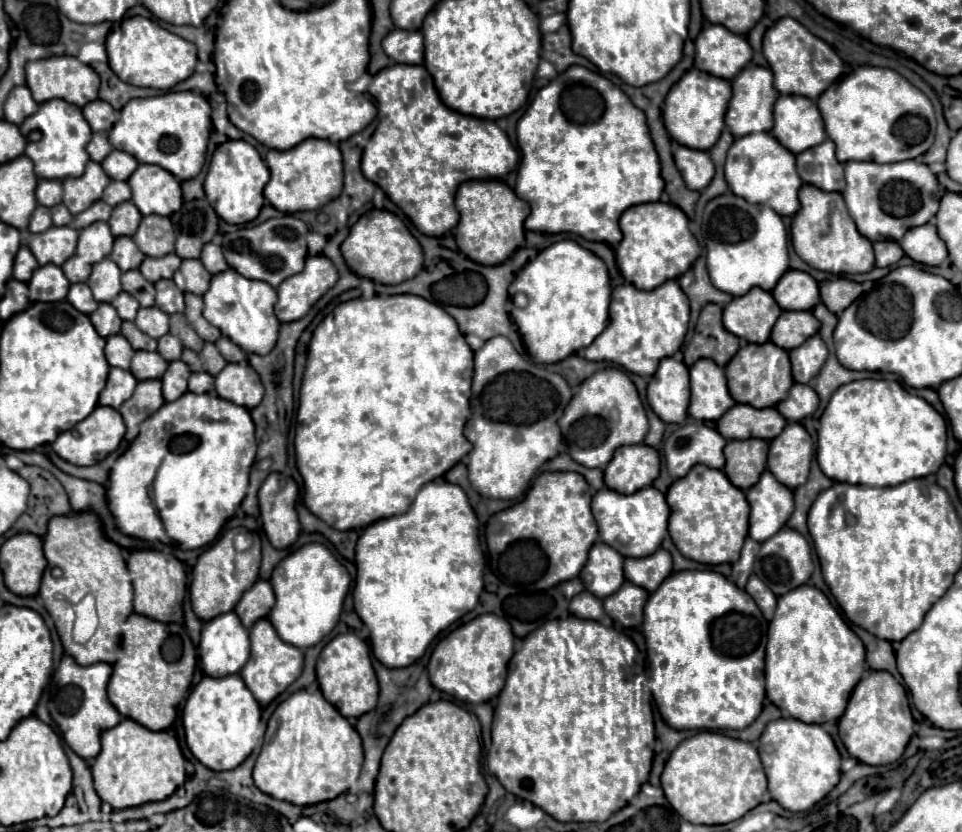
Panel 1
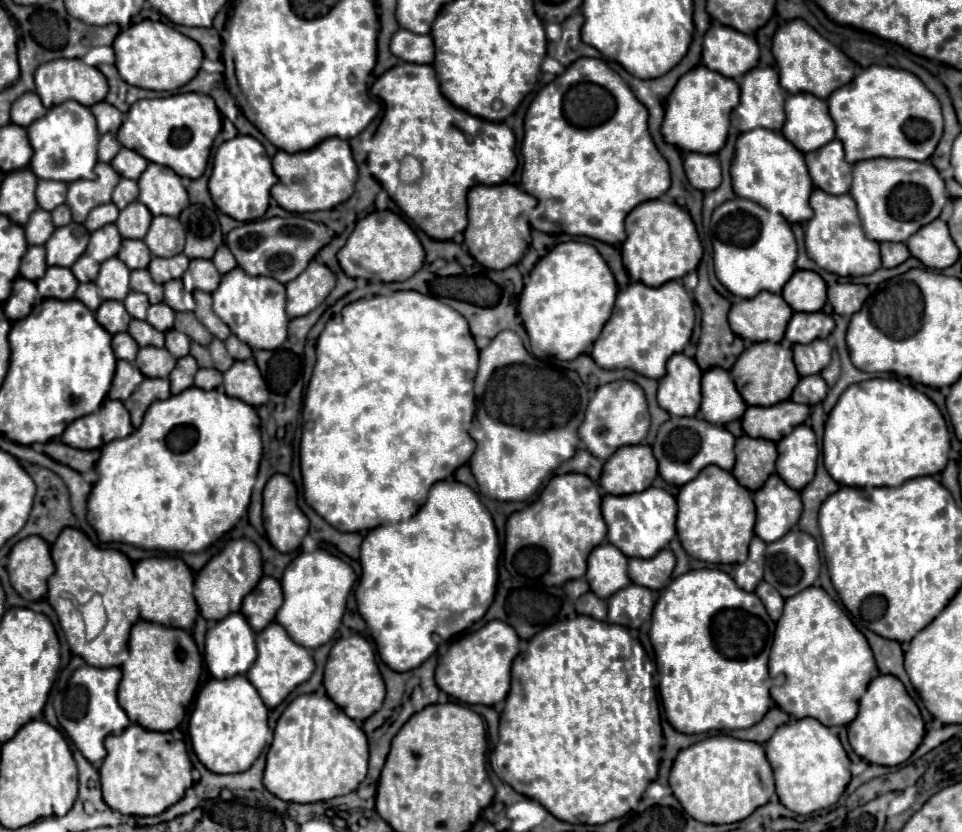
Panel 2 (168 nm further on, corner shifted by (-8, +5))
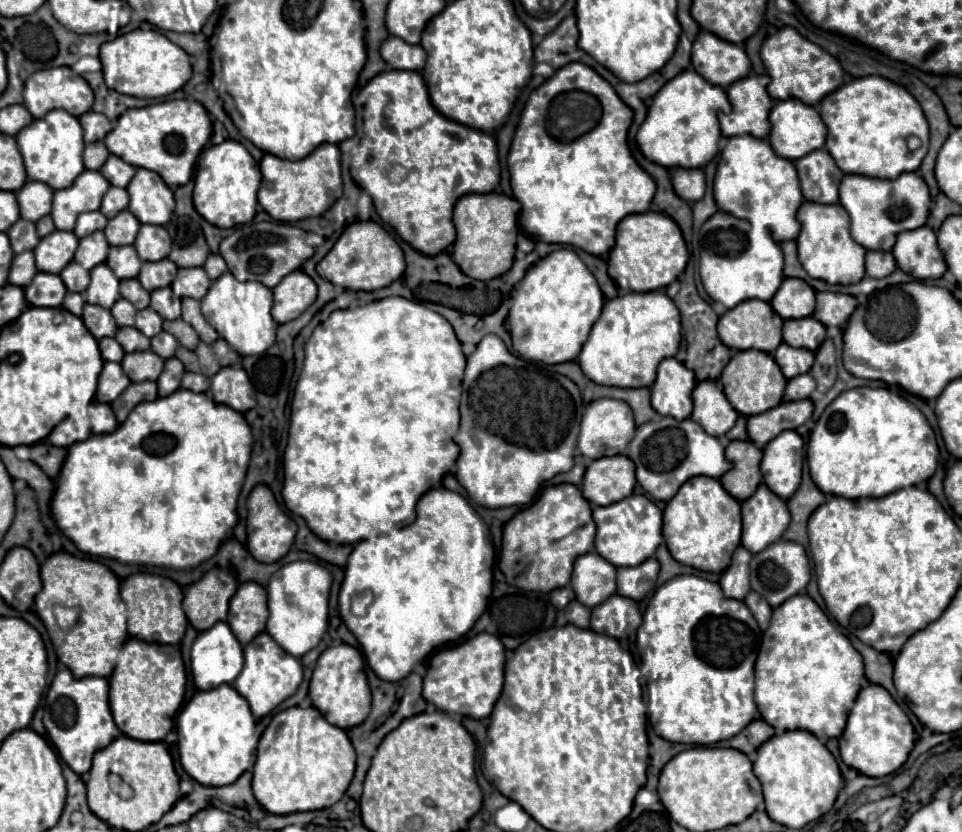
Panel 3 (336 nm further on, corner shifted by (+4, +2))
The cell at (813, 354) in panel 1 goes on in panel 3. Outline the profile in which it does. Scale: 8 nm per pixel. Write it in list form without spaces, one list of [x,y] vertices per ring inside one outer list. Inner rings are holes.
[[[781,343],[779,349],[773,353],[773,357],[775,357],[777,365],[781,367],[783,375],[787,379],[791,379],[791,377],[803,375],[811,369],[815,353],[809,349],[795,349],[795,347],[789,347],[787,343]]]

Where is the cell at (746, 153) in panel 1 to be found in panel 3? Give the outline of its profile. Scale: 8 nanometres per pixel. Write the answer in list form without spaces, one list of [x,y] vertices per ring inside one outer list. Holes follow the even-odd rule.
[[[753,135],[729,137],[717,163],[713,191],[721,211],[733,211],[733,215],[741,215],[741,219],[749,219],[749,223],[765,225],[777,241],[795,239],[801,229],[801,223],[797,223],[795,217],[797,207],[803,203],[797,169],[789,159],[775,155],[765,139]]]

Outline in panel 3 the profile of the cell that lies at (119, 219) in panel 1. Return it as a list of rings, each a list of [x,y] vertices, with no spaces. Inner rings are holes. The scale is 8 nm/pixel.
[[[125,209],[117,213],[113,219],[109,219],[105,227],[105,237],[111,245],[133,245],[139,227],[141,223],[137,221],[137,217]]]

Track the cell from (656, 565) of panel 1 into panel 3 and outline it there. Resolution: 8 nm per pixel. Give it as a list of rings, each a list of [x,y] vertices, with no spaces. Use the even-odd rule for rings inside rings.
[[[655,557],[643,561],[637,567],[619,567],[617,593],[641,601],[651,589],[655,589],[657,573],[659,573],[659,561]]]

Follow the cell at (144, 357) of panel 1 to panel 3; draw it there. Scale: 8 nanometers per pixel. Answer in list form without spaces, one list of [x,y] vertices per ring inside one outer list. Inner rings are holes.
[[[135,351],[135,353],[127,353],[125,359],[121,361],[121,367],[125,371],[125,375],[129,375],[131,381],[155,381],[161,371],[163,371],[165,361],[155,355],[153,351]]]

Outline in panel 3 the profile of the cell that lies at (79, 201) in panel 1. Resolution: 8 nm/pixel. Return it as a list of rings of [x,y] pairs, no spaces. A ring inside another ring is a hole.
[[[83,171],[75,183],[67,189],[59,189],[53,195],[53,221],[57,229],[71,231],[77,215],[95,211],[101,205],[101,195],[109,189],[109,181],[99,171]]]

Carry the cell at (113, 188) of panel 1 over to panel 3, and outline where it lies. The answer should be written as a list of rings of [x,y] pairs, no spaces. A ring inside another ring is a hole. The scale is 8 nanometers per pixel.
[[[109,187],[109,191],[103,197],[103,203],[101,203],[101,209],[99,211],[107,219],[111,219],[119,211],[127,209],[127,205],[129,205],[129,193],[125,189],[121,189],[121,187]]]

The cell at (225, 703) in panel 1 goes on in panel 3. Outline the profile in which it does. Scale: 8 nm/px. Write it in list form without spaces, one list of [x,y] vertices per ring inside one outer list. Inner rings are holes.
[[[233,685],[197,691],[177,717],[177,737],[181,765],[201,785],[221,787],[237,781],[249,769],[257,751],[255,717]]]

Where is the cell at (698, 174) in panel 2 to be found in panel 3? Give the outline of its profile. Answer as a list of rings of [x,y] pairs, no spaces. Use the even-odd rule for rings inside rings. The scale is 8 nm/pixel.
[[[671,167],[669,169],[675,193],[693,203],[699,201],[705,193],[705,175],[701,169],[683,169],[683,167]]]

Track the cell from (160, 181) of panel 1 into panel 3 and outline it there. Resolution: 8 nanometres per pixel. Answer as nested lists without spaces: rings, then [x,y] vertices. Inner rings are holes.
[[[137,169],[131,183],[127,185],[127,191],[131,197],[129,211],[133,211],[141,223],[169,223],[175,209],[175,199],[161,175],[149,169]]]

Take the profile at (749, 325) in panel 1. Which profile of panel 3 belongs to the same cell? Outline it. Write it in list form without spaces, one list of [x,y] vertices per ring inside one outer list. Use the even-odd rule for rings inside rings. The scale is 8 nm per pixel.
[[[747,299],[743,303],[739,303],[737,307],[725,311],[719,317],[717,333],[719,333],[719,339],[731,349],[739,349],[739,351],[759,349],[765,353],[773,353],[783,341],[781,339],[781,327],[783,327],[783,319],[773,311],[773,307],[767,301]]]

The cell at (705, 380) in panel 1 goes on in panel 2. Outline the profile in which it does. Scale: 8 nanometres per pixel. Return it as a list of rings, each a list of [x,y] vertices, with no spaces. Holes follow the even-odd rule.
[[[711,368],[703,374],[703,418],[711,424],[725,426],[733,420],[739,420],[747,410],[747,404],[741,400],[729,372],[723,368]]]

